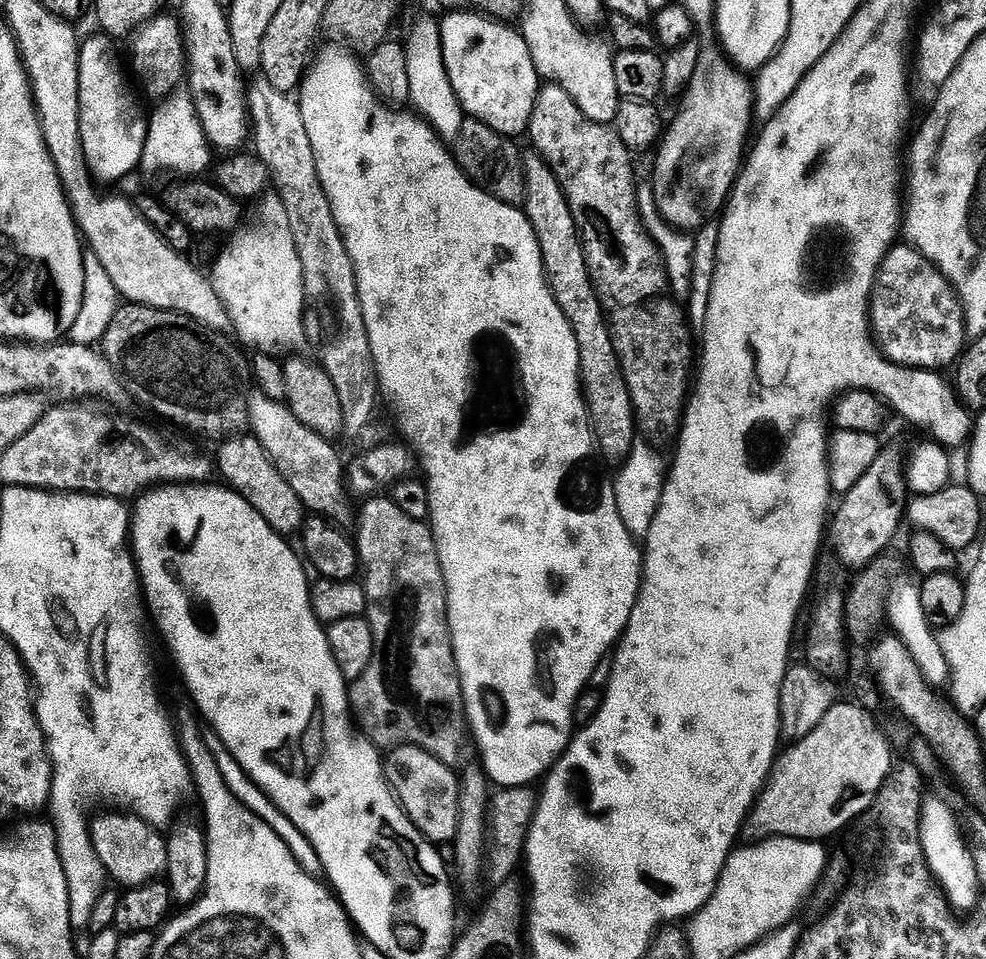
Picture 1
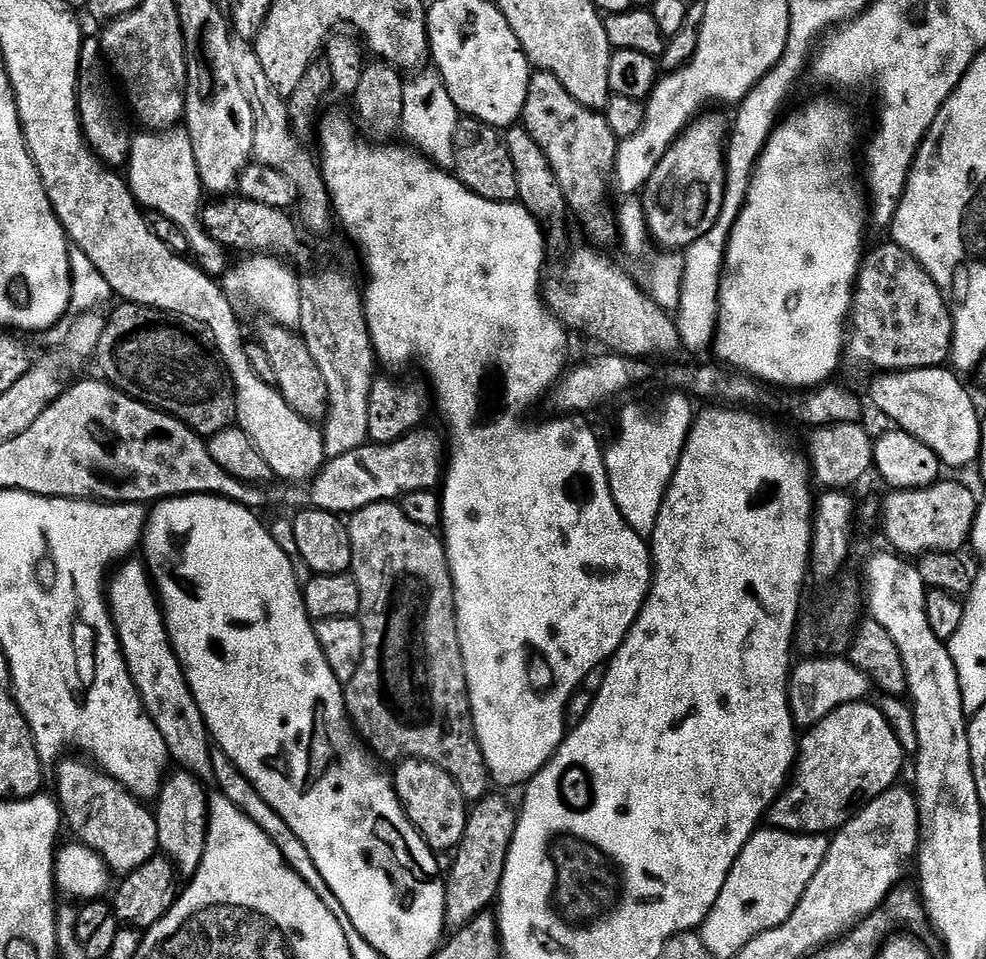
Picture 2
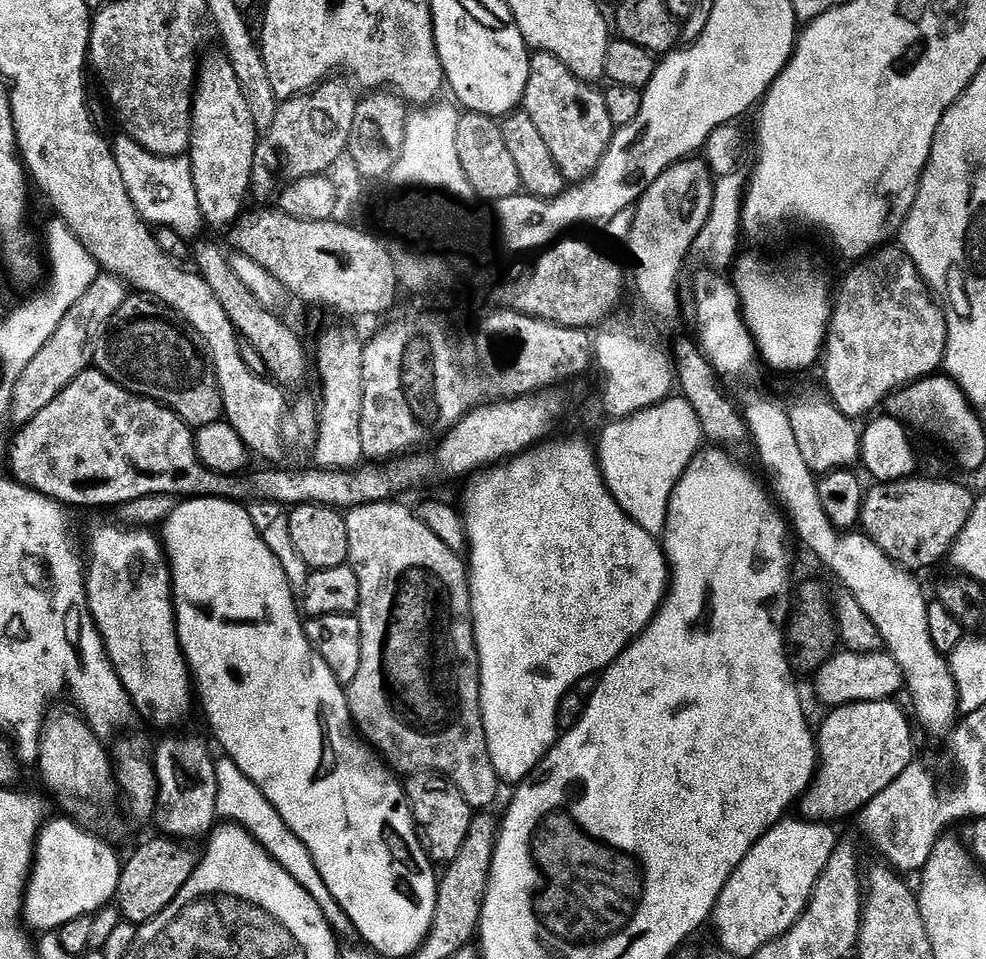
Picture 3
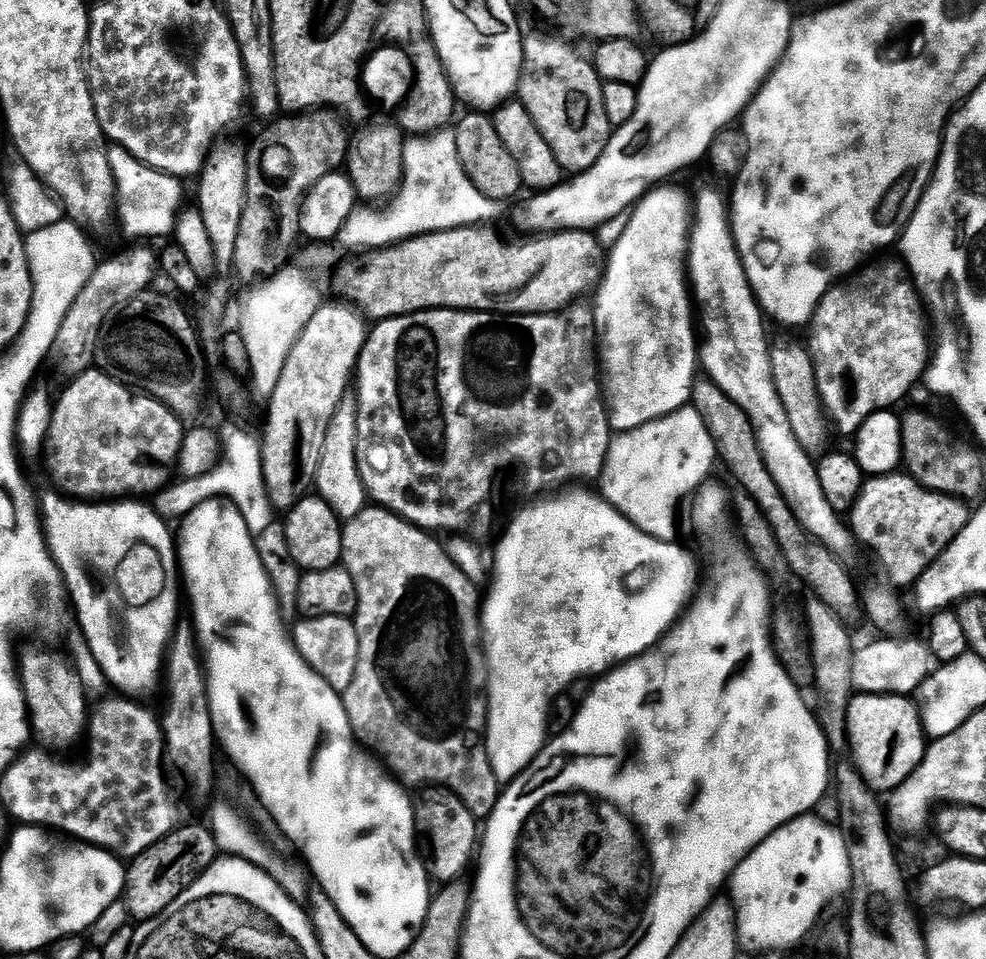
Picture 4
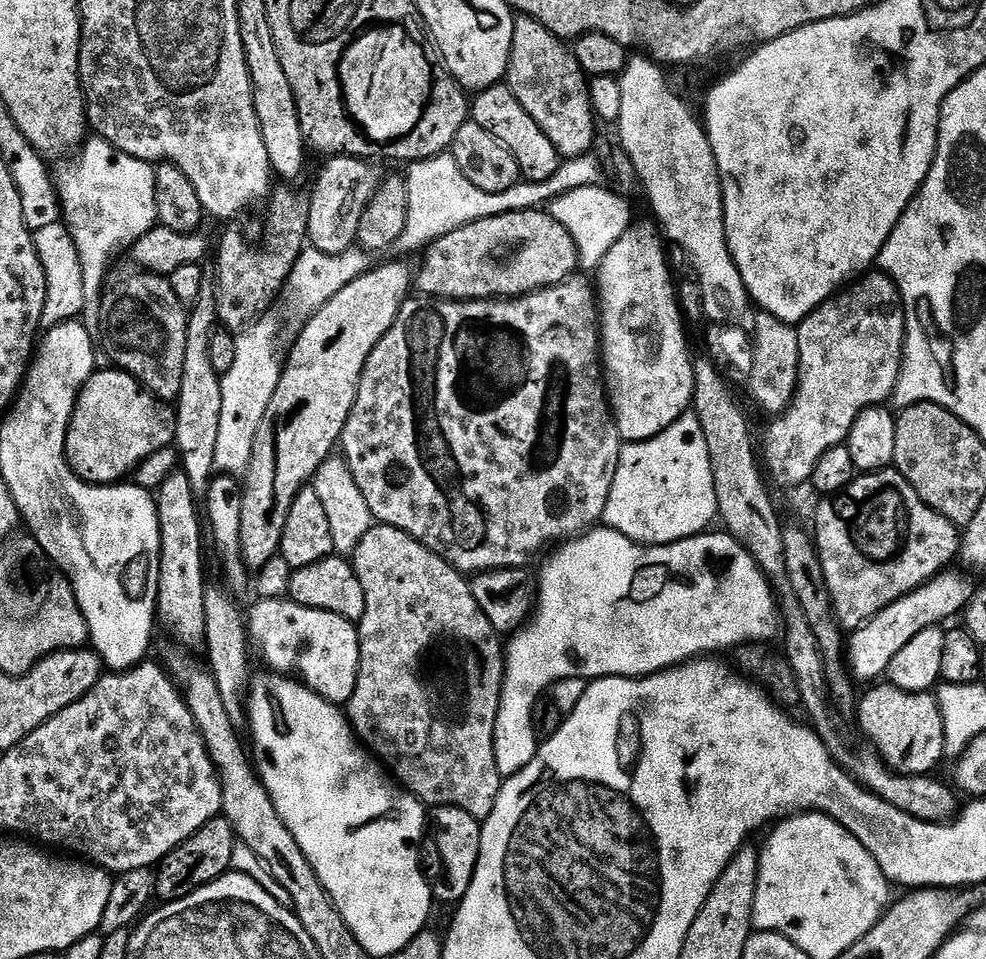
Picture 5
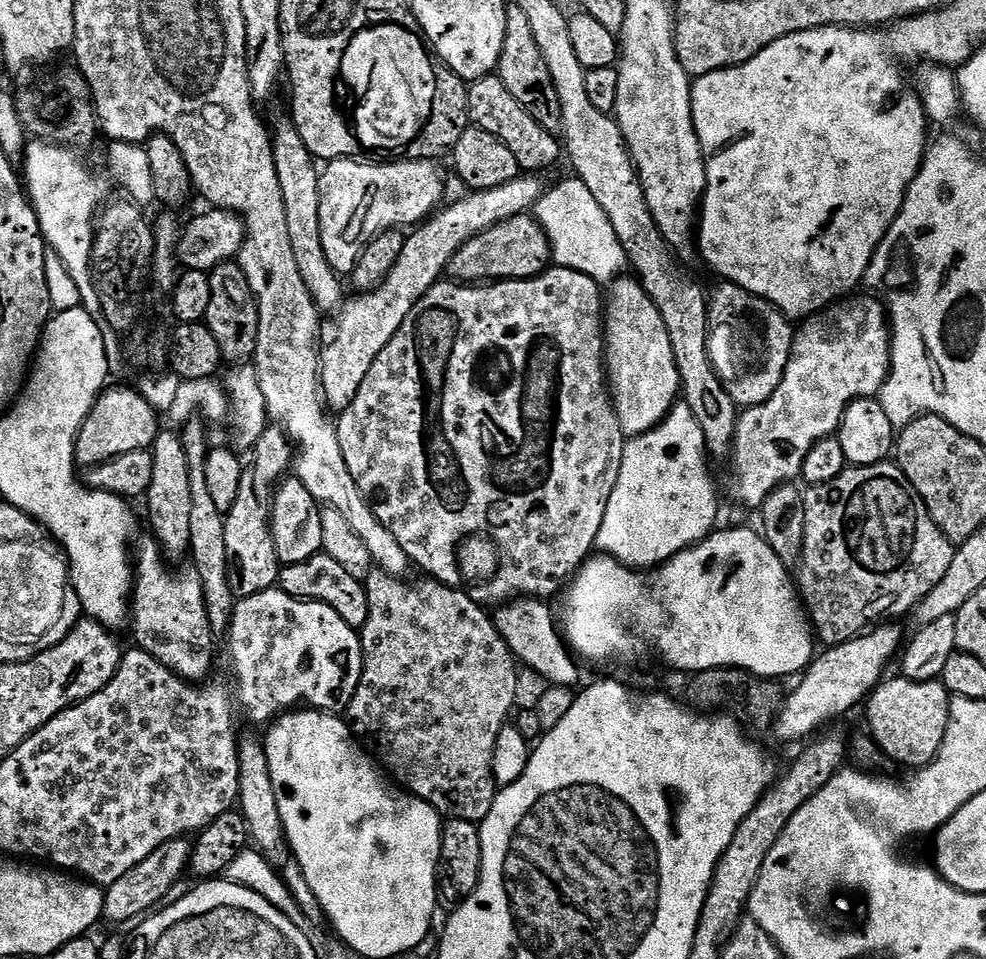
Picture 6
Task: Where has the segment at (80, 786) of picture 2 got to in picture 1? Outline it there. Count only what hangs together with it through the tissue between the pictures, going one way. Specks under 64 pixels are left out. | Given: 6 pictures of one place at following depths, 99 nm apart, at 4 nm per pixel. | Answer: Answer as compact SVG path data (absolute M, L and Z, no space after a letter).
M126 812L122 814L108 814L97 821L95 819L91 823L90 831L95 853L98 854L109 879L122 885L118 885L119 887L131 890L155 883L166 874L167 841L147 821Z

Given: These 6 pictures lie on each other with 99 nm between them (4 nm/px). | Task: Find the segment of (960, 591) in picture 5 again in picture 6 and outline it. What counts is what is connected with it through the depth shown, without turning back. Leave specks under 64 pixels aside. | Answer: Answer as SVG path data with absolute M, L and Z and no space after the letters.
M884 622L867 634L853 635L844 644L825 647L824 653L821 656L819 653L799 677L800 685L793 692L787 693L784 708L774 725L774 735L780 740L807 741L820 732L818 730L823 724L846 715L859 704L861 707L877 684L885 679L884 671L888 663L894 658L896 660L901 651L900 628L896 624L899 623Z

